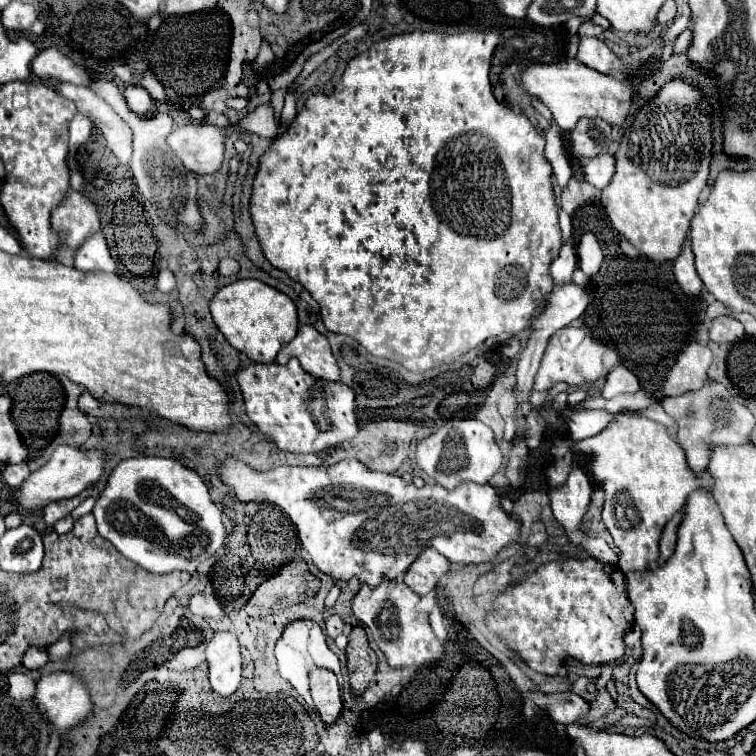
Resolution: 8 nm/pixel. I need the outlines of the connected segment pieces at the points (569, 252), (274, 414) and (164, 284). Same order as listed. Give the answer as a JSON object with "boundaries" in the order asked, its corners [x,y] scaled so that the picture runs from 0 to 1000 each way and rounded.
{"boundaries":[[[[753,316],[739,335],[739,343],[734,343],[729,348],[729,366],[734,377],[747,377],[755,372],[755,364],[763,353],[763,337],[761,337],[761,321],[758,316]]],[[[393,475],[385,483],[369,480],[332,480],[313,491],[313,507],[324,530],[327,552],[353,575],[372,597],[414,599],[446,591],[472,575],[470,554],[470,520],[459,509],[435,509],[411,499]]],[[[224,356],[213,358],[213,361],[208,364],[208,385],[224,388],[224,385],[229,385],[229,382],[231,382],[231,366],[229,366],[229,361],[226,361]]]]}

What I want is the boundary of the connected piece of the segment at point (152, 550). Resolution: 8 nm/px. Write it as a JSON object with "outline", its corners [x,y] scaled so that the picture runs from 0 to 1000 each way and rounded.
{"outline":[[[218,604],[160,610],[144,628],[123,681],[131,689],[131,708],[147,716],[163,737],[184,742],[200,758],[231,753],[258,758],[261,747],[282,737],[300,713],[292,673],[279,663],[269,634],[255,620]]]}

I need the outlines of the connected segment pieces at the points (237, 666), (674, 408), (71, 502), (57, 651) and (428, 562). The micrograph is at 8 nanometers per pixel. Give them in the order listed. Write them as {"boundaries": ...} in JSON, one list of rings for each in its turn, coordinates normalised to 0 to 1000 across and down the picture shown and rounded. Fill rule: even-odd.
{"boundaries":[[[[290,835],[274,853],[276,901],[279,911],[290,919],[306,919],[319,903],[319,861],[316,848],[303,835]]],[[[935,501],[927,515],[909,517],[898,525],[888,525],[877,533],[882,549],[896,560],[896,583],[906,597],[911,620],[917,626],[933,626],[940,599],[951,589],[985,589],[993,583],[993,570],[999,565],[996,546],[972,530],[972,525],[946,501]]],[[[107,657],[81,660],[81,663],[73,663],[73,665],[65,665],[65,668],[57,673],[57,692],[60,692],[60,697],[67,700],[67,697],[73,694],[73,689],[89,684],[104,665],[107,665]]],[[[86,837],[75,851],[70,851],[70,853],[62,858],[62,862],[66,873],[79,873],[87,872],[94,866],[94,862],[89,862],[91,858],[94,858],[95,862],[94,840]]],[[[562,726],[536,755],[533,769],[554,787],[562,787],[581,771],[591,750],[594,750],[594,742],[583,731],[578,731],[575,726]]]]}

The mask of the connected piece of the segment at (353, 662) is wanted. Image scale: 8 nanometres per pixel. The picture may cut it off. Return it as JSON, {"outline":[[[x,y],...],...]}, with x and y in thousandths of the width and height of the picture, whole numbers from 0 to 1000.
{"outline":[[[472,827],[464,832],[459,851],[459,888],[470,919],[478,919],[483,914],[483,909],[493,898],[496,885],[499,885],[499,866],[488,856],[483,832]]]}

